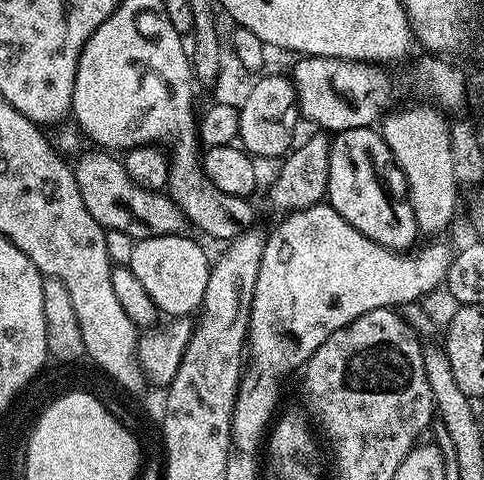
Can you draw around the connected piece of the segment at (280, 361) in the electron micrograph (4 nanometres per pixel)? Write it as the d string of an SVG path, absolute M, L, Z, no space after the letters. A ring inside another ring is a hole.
M328 203L290 212L280 220L282 221L276 229L269 232L260 259L260 275L256 279L250 308L248 364L238 383L234 414L230 419L233 448L253 455L259 452L275 420L274 408L278 405L282 380L293 369L301 370L310 360L310 356L318 350L320 343L328 339L328 335L340 331L340 327L352 323L360 315L377 309L405 307L421 302L425 293L432 292L437 285L439 288L445 282L452 256L452 249L442 239L427 240L430 241L427 245L419 244L410 252L385 249L380 243L368 239L368 235L352 227L352 223L345 221Z

